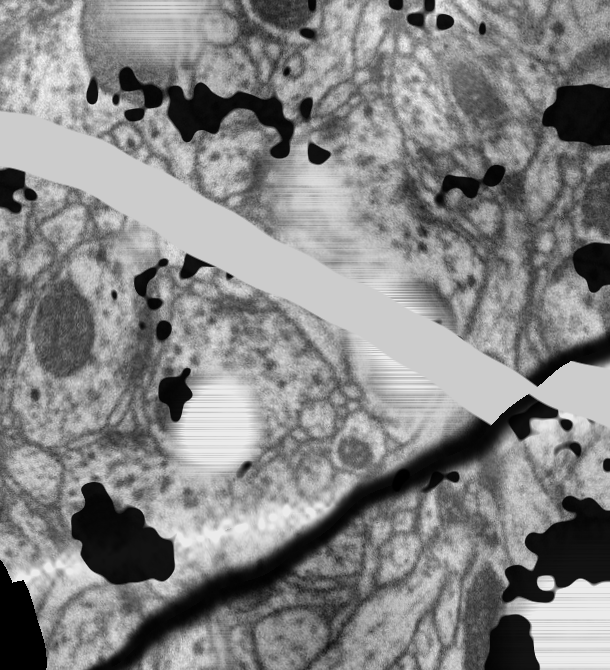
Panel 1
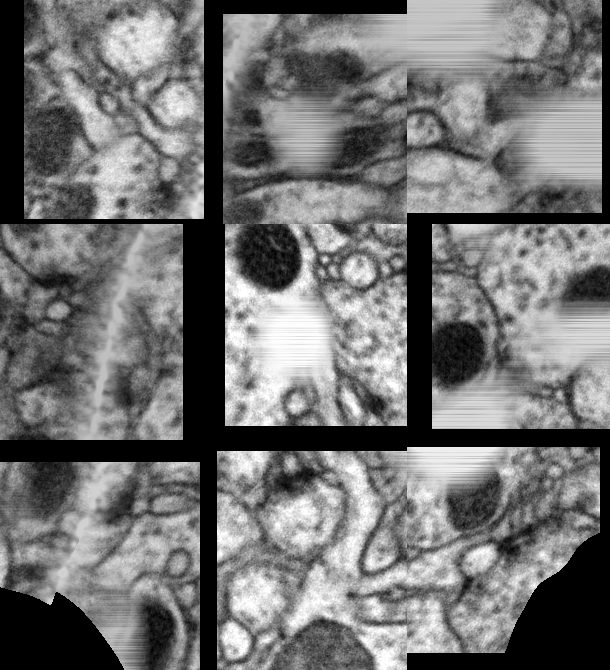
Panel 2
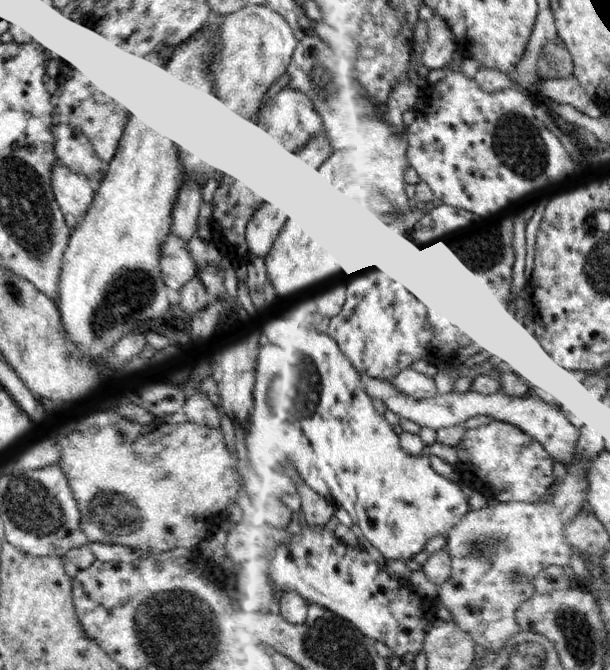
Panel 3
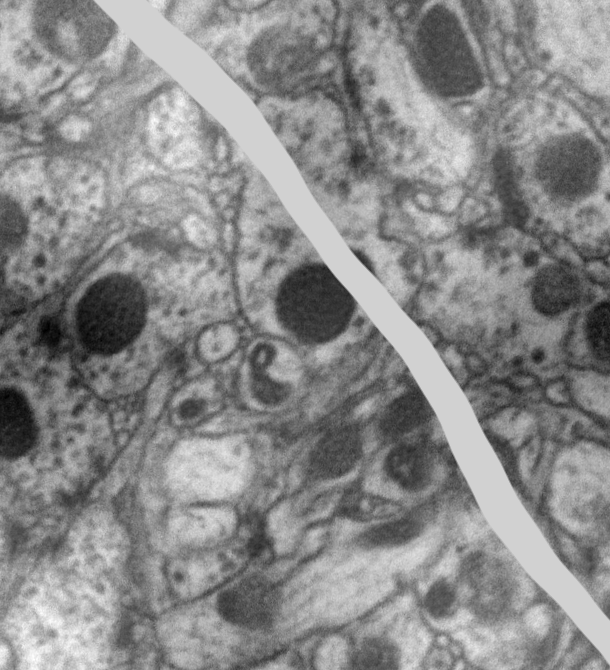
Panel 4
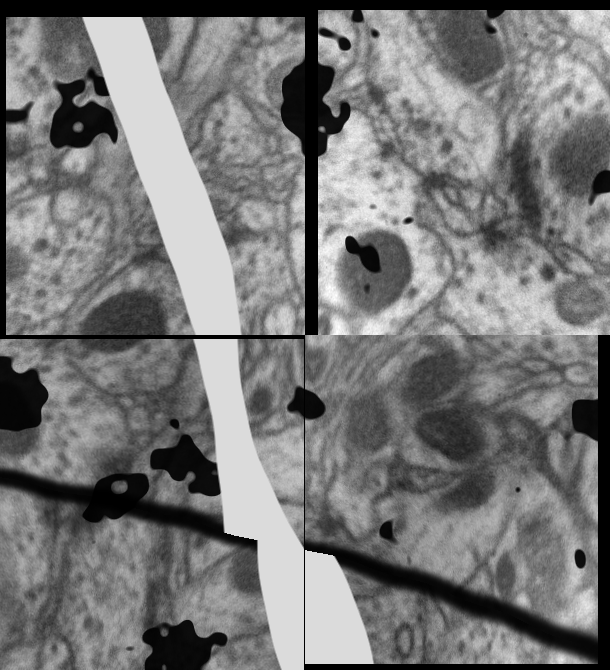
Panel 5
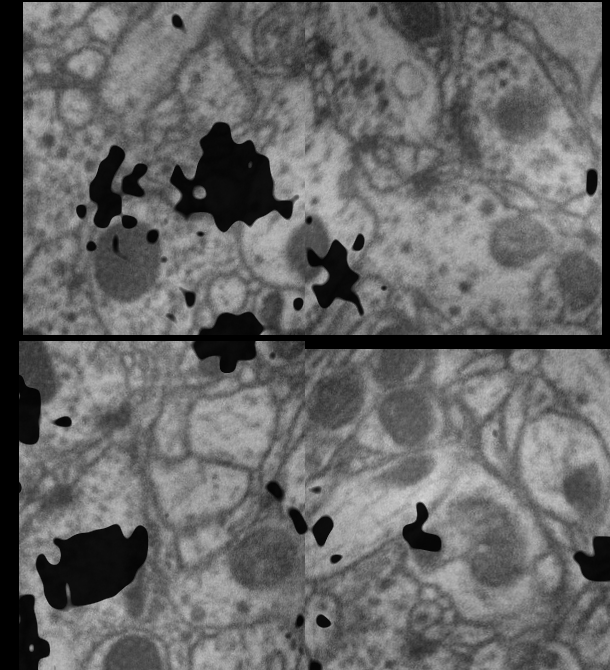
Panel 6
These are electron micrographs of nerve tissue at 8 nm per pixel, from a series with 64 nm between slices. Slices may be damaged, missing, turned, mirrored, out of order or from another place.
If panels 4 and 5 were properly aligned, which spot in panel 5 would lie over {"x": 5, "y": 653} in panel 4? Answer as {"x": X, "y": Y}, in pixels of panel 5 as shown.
{"x": 63, "y": 650}

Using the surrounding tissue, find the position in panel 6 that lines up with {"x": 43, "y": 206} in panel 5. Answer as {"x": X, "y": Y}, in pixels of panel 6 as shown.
{"x": 48, "y": 100}

